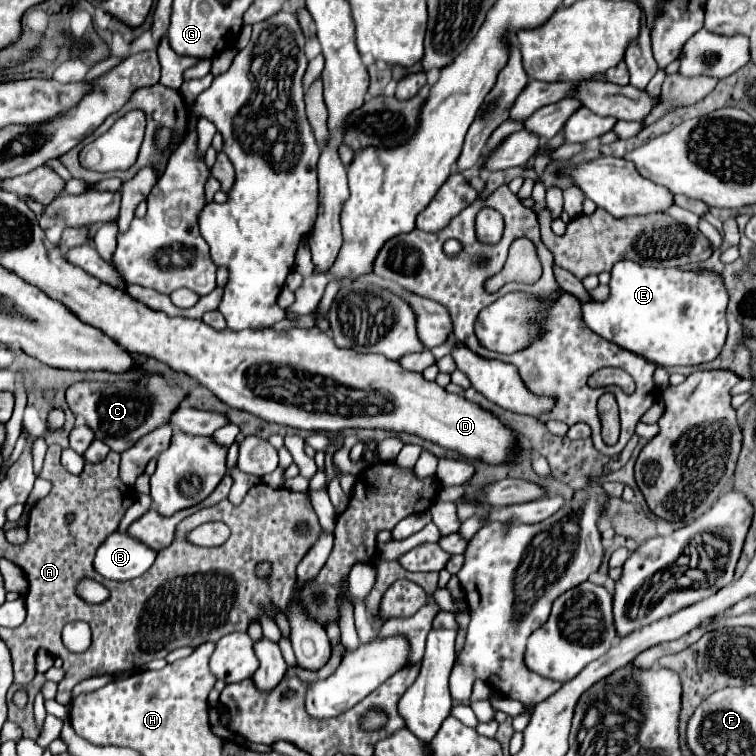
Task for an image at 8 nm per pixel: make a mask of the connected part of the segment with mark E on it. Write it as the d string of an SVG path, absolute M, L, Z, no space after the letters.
M618 261L614 267L612 267L612 279L610 279L610 297L600 303L600 301L590 301L590 303L582 303L582 313L584 313L584 321L586 325L602 335L604 339L612 341L612 343L618 343L618 347L622 349L628 349L652 363L658 363L658 365L698 365L698 363L704 363L704 361L712 361L718 357L724 341L726 341L726 330L728 330L726 320L726 308L728 305L728 295L726 295L726 287L722 283L722 277L718 273L692 273L692 271L682 271L682 269L654 269L654 267L642 267L634 261Z

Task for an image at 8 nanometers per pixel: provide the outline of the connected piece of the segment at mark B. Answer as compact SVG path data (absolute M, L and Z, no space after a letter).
M112 533L96 551L94 569L112 581L128 581L144 575L156 559L156 551L126 533Z

